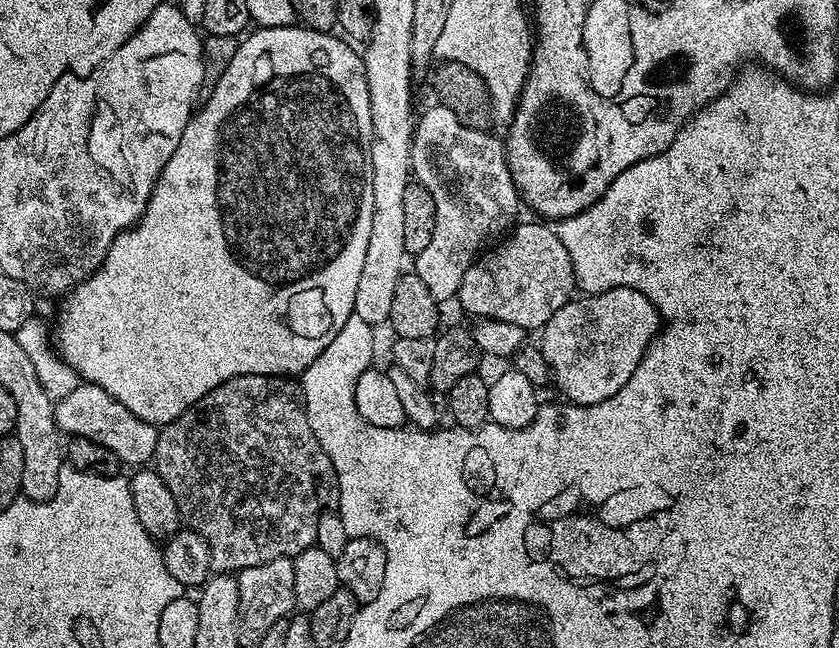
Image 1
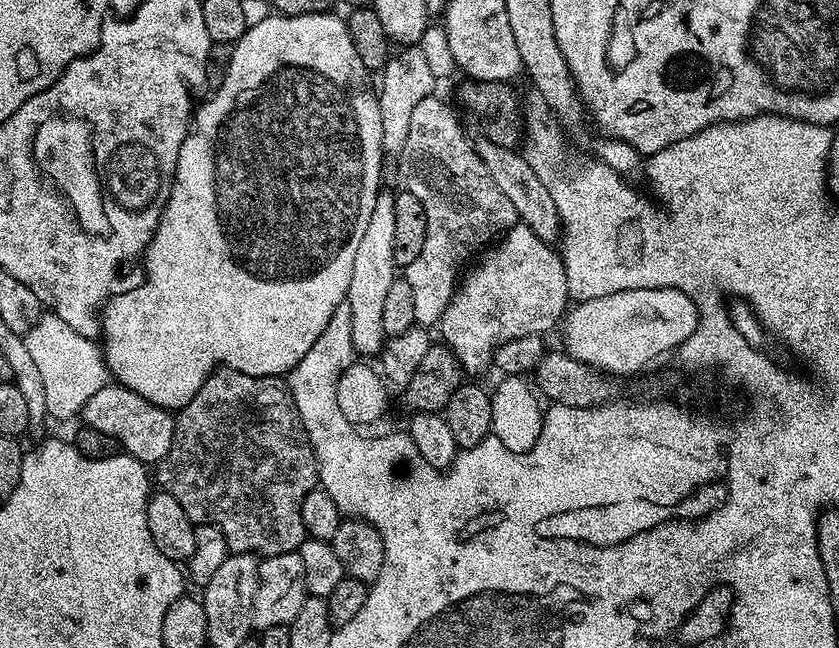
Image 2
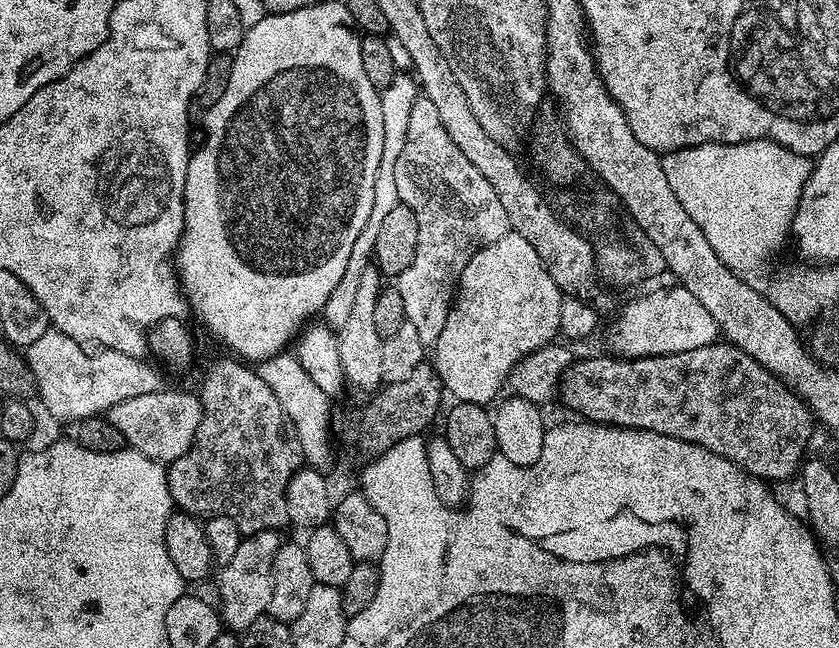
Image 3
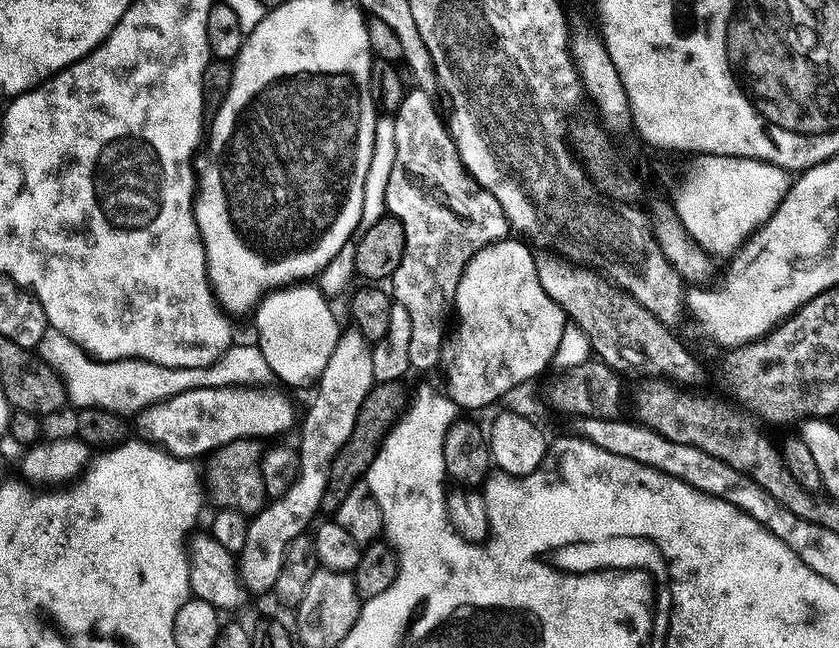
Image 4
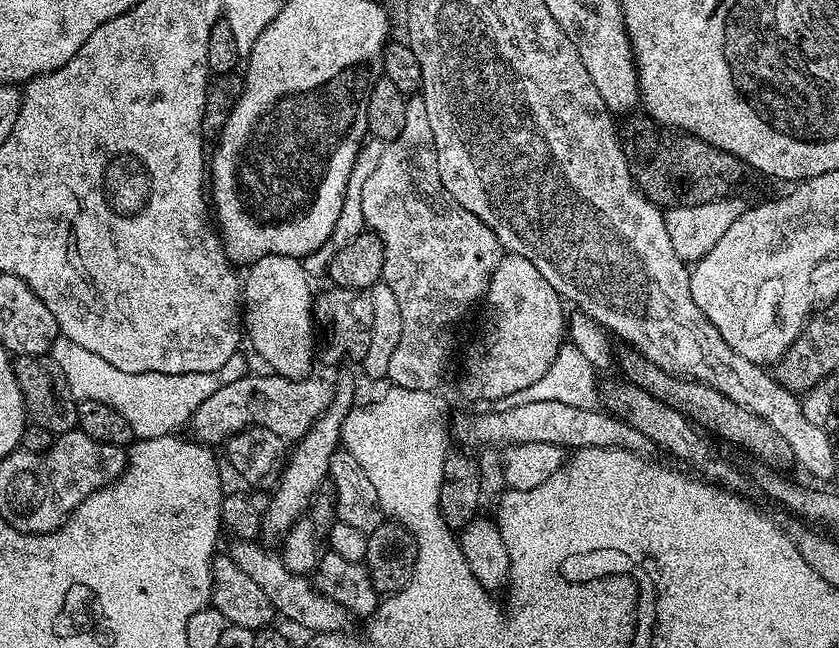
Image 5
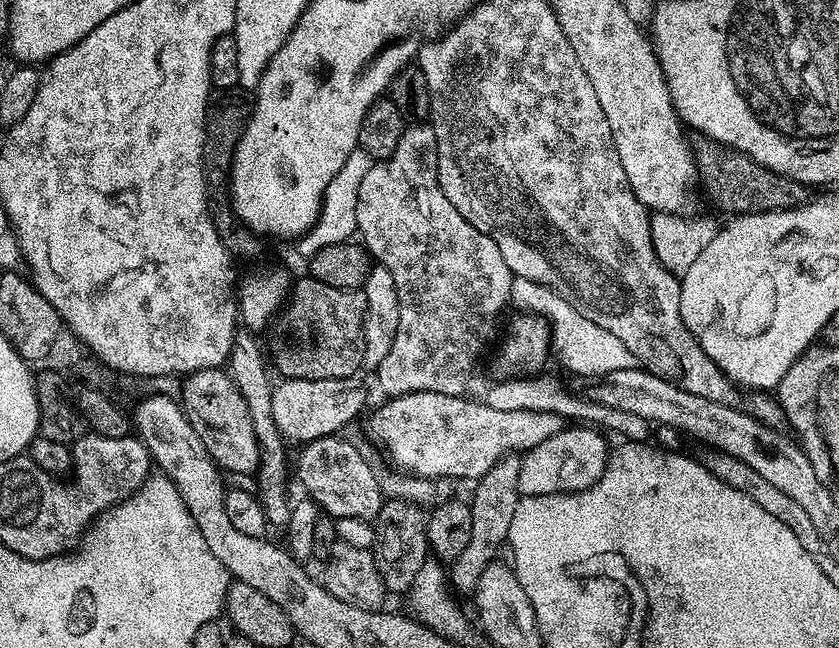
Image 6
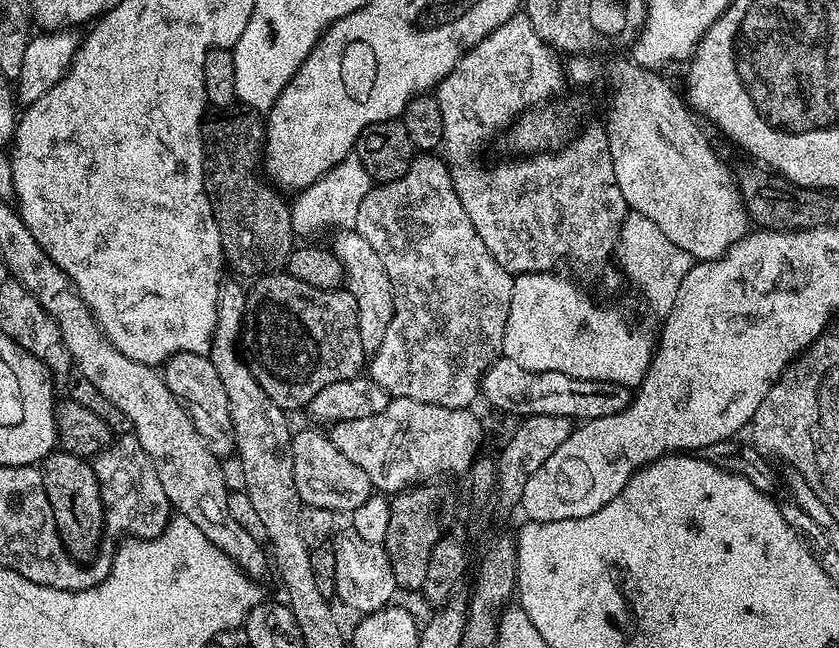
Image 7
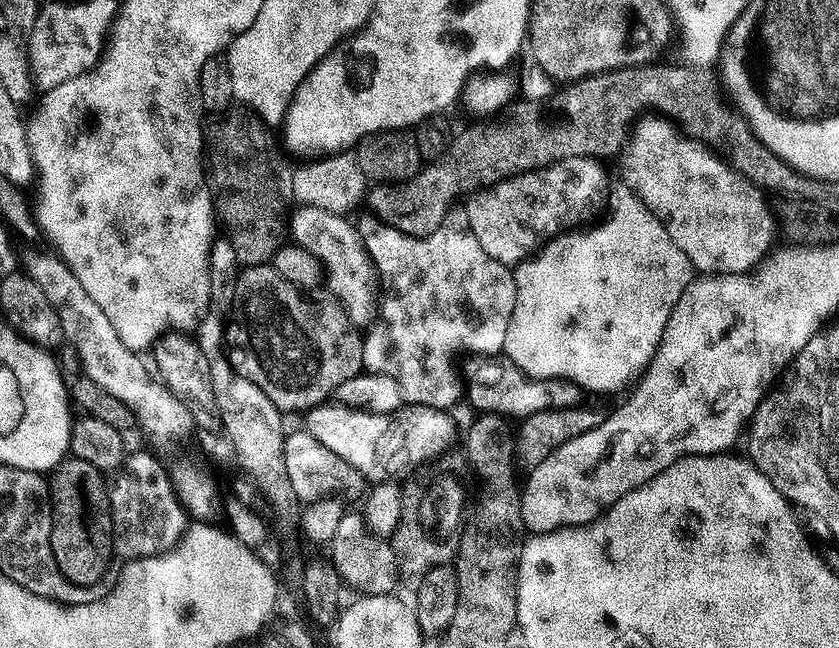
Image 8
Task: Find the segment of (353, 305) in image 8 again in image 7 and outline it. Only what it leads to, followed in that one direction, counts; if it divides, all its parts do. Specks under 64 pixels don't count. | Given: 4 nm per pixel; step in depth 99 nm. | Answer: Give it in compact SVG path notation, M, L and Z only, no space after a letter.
M340 230L335 236L334 251L344 267L346 291L354 298L358 310L358 334L362 338L362 350L365 354L371 354L378 350L378 346L382 346L382 338L390 326L394 312L392 283L386 274L386 266L382 266L382 258L374 254L374 246L370 246L366 238L362 238L355 230Z

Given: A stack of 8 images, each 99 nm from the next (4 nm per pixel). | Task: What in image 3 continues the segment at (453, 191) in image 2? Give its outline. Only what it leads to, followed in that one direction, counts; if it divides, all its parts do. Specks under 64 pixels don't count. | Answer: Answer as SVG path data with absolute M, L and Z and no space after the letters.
M423 94L418 96L414 106L411 107L406 142L403 143L402 154L399 155L395 163L394 175L395 185L398 186L399 203L414 210L414 218L418 218L418 250L414 253L414 262L410 262L410 266L406 266L406 270L402 270L402 274L395 277L394 286L402 294L405 321L412 324L414 330L418 330L418 338L422 340L424 345L434 346L442 335L442 326L446 326L446 318L449 310L452 309L452 302L456 294L456 285L460 282L462 270L466 270L466 262L470 262L470 258L474 258L474 254L478 254L478 250L490 246L490 242L498 242L498 238L502 238L509 232L506 209L502 207L502 202L498 202L498 194L494 194L494 186L490 186L490 182L486 182L486 178L482 178L482 174L478 174L478 170L474 170L470 158L466 158L466 154L462 154L462 150L458 150L458 146L454 146L454 142L450 142L450 134L446 134L446 126L442 126L442 121L438 119L438 109L430 103L430 98L426 98Z

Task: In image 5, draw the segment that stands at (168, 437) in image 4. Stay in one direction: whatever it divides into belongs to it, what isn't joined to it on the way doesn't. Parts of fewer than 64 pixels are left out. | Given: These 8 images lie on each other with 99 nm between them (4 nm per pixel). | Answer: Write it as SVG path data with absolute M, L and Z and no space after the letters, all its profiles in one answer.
M245 374L238 382L230 382L230 386L222 386L222 390L214 390L190 421L191 435L202 445L223 445L232 436L246 428L265 427L280 435L284 441L295 442L312 427L319 416L332 405L333 385L324 380L291 380L285 376L267 374L268 376L252 376Z

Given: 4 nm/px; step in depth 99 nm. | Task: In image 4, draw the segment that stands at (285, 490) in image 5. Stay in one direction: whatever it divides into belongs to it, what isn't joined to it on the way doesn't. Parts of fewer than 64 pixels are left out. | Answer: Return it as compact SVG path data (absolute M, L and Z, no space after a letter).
M355 330L341 331L334 346L334 354L330 354L330 362L326 362L326 370L322 370L315 385L316 397L308 413L302 416L302 425L298 430L300 468L294 482L284 491L283 496L269 499L248 521L246 546L242 546L238 554L238 567L240 581L249 593L271 593L275 589L290 542L305 535L313 527L320 512L320 503L326 494L330 466L338 450L346 446L346 438L350 438L354 422L358 422L358 410L362 410L362 402L376 384L371 357L372 344L362 333Z

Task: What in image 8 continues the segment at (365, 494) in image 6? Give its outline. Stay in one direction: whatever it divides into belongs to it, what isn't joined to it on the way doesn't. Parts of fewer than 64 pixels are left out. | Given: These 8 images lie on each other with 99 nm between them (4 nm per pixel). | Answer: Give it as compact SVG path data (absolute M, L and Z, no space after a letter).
M303 430L289 431L284 437L284 457L286 474L290 478L290 486L294 486L297 501L311 502L339 498L351 502L356 499L359 501L365 495L366 481L362 473L354 470L354 466L350 466L346 458L338 458L338 454L326 450L326 446L322 446L322 442L314 438L314 434Z

